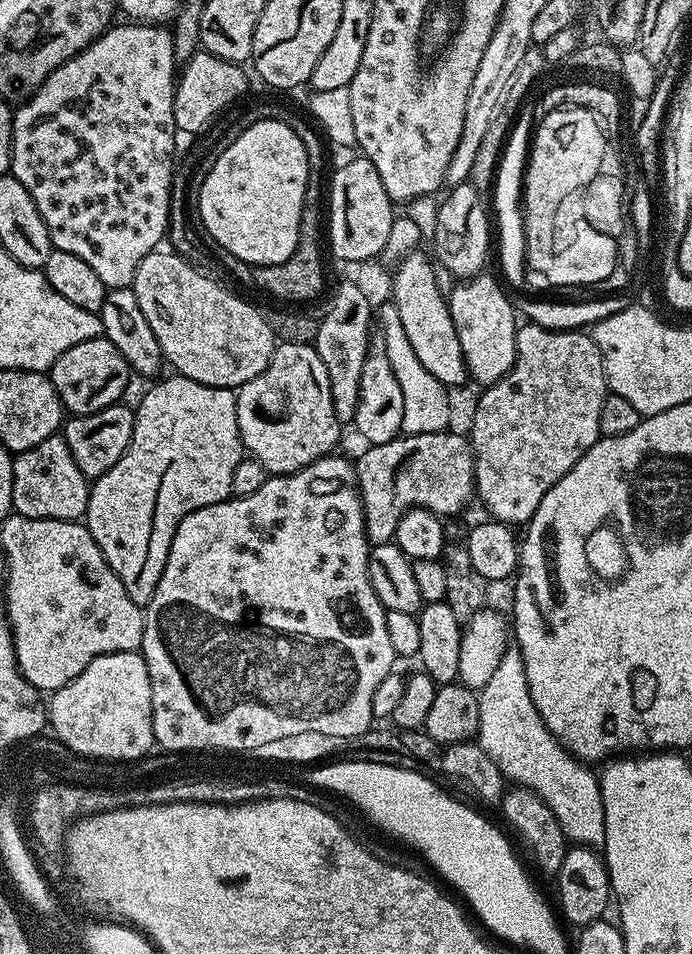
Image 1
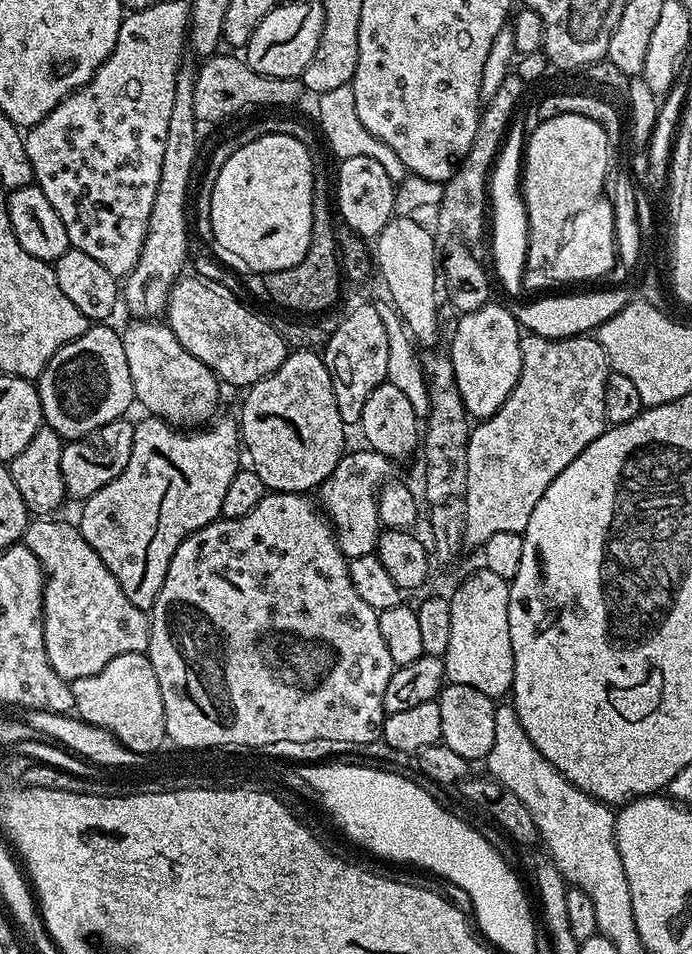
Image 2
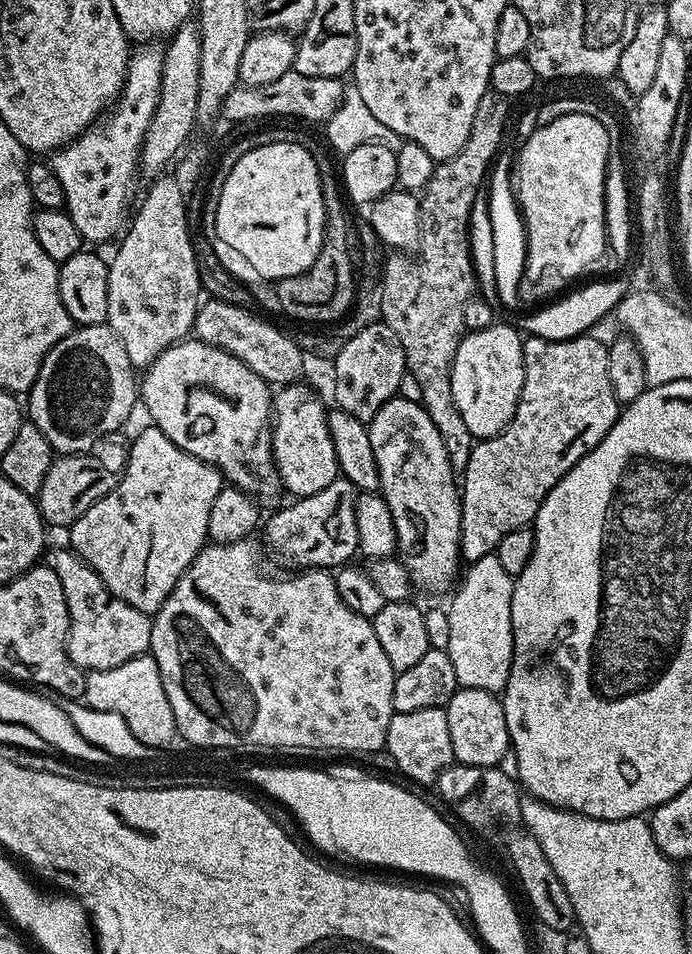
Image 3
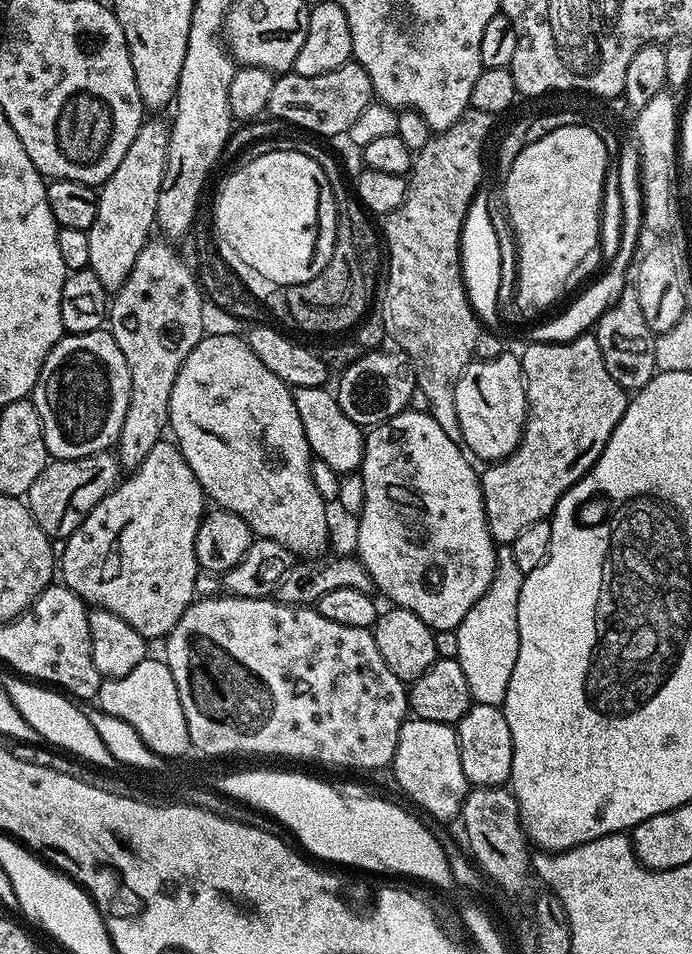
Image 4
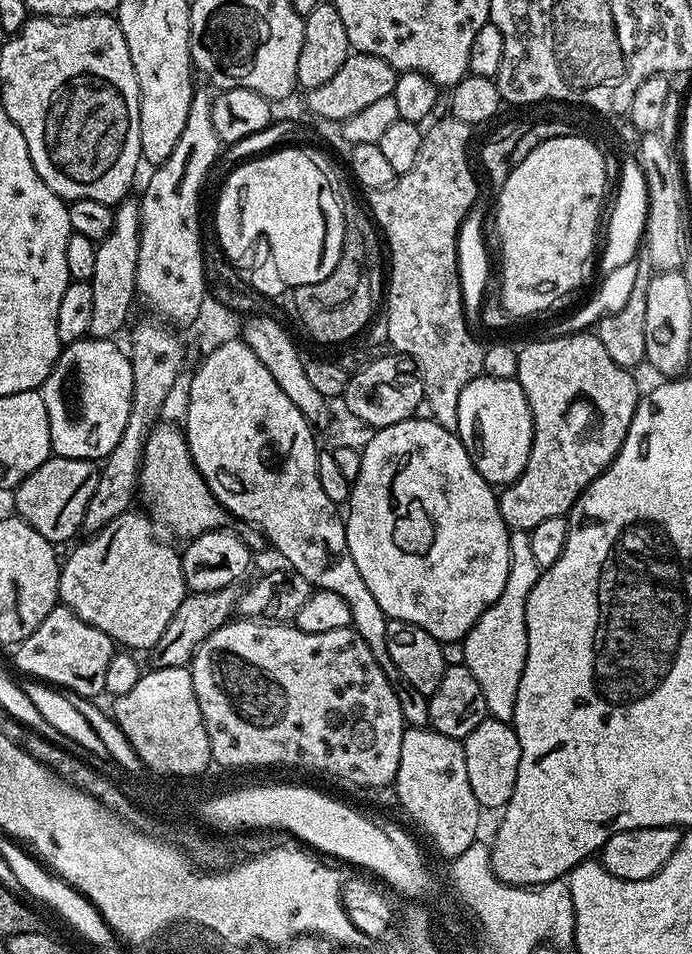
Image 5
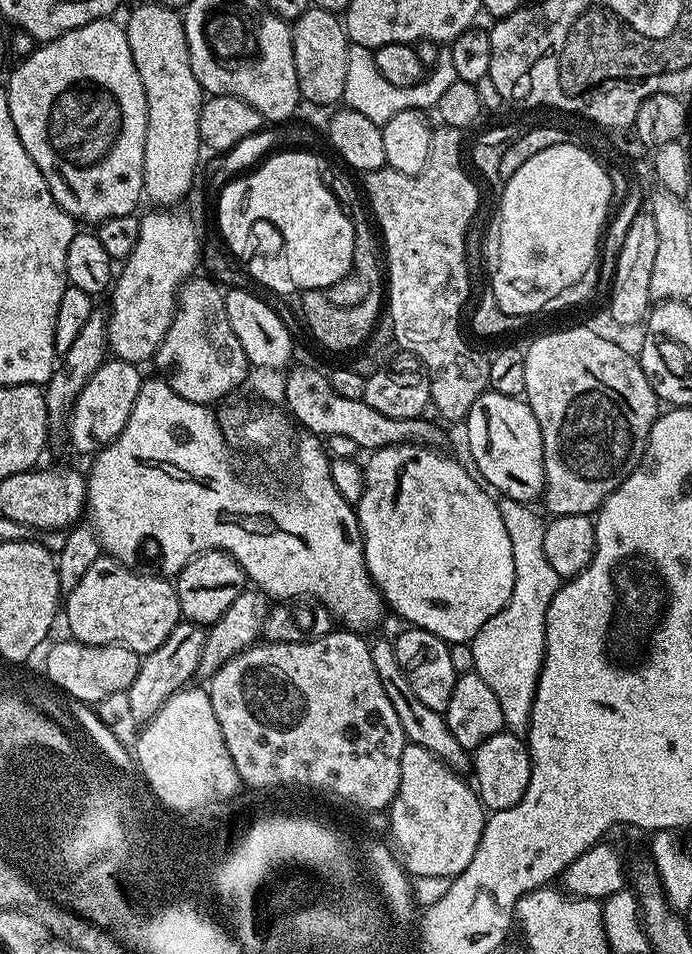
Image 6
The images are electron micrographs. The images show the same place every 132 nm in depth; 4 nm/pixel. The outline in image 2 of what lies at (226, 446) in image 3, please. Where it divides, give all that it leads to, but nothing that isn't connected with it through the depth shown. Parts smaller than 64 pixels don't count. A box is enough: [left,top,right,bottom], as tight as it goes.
[122,318,222,430]

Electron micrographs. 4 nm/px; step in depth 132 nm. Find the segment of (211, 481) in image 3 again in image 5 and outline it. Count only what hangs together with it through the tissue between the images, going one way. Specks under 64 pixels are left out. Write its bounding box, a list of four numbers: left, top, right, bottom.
[60,510,186,650]

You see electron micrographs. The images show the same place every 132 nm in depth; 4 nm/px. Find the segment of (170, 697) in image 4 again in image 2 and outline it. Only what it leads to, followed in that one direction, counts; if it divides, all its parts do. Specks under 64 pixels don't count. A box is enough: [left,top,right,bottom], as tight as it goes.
[71,652,168,754]

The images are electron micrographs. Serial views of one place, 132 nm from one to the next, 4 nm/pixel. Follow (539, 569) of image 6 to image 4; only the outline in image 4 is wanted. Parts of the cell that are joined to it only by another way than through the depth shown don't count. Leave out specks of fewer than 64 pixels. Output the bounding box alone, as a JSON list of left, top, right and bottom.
[454,547,525,708]

